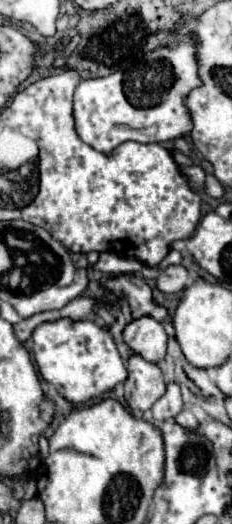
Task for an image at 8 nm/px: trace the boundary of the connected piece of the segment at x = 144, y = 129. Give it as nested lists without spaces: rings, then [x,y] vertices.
[[[184,32],[178,36],[178,40],[172,46],[158,46],[152,52],[148,52],[138,66],[114,72],[104,78],[92,78],[82,80],[74,94],[74,118],[76,118],[76,132],[78,136],[92,146],[94,150],[102,154],[110,154],[118,144],[134,140],[140,144],[152,144],[152,142],[168,142],[176,140],[180,136],[188,136],[192,132],[192,114],[186,106],[188,94],[202,86],[202,80],[198,76],[198,40],[192,32]]]

